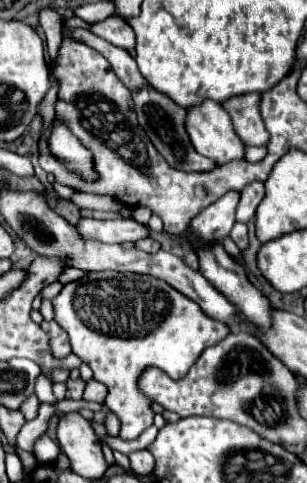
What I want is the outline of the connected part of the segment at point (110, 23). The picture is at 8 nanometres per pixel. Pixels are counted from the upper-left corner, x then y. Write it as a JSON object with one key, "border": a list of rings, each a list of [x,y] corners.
{"border":[[[108,16],[100,22],[90,24],[90,32],[94,32],[96,36],[100,36],[124,50],[132,50],[134,42],[136,42],[134,30],[120,16]]]}

